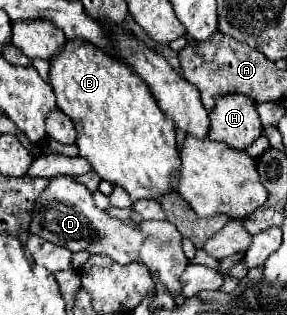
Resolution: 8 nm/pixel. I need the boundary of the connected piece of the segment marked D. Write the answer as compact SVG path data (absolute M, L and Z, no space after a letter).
M54 176L34 202L30 234L36 234L56 246L64 246L70 252L86 250L90 254L108 254L116 262L144 262L150 272L158 274L160 282L168 286L172 296L180 294L180 274L188 266L188 258L182 252L182 238L176 226L170 222L132 222L118 220L96 208L92 192L72 176Z

